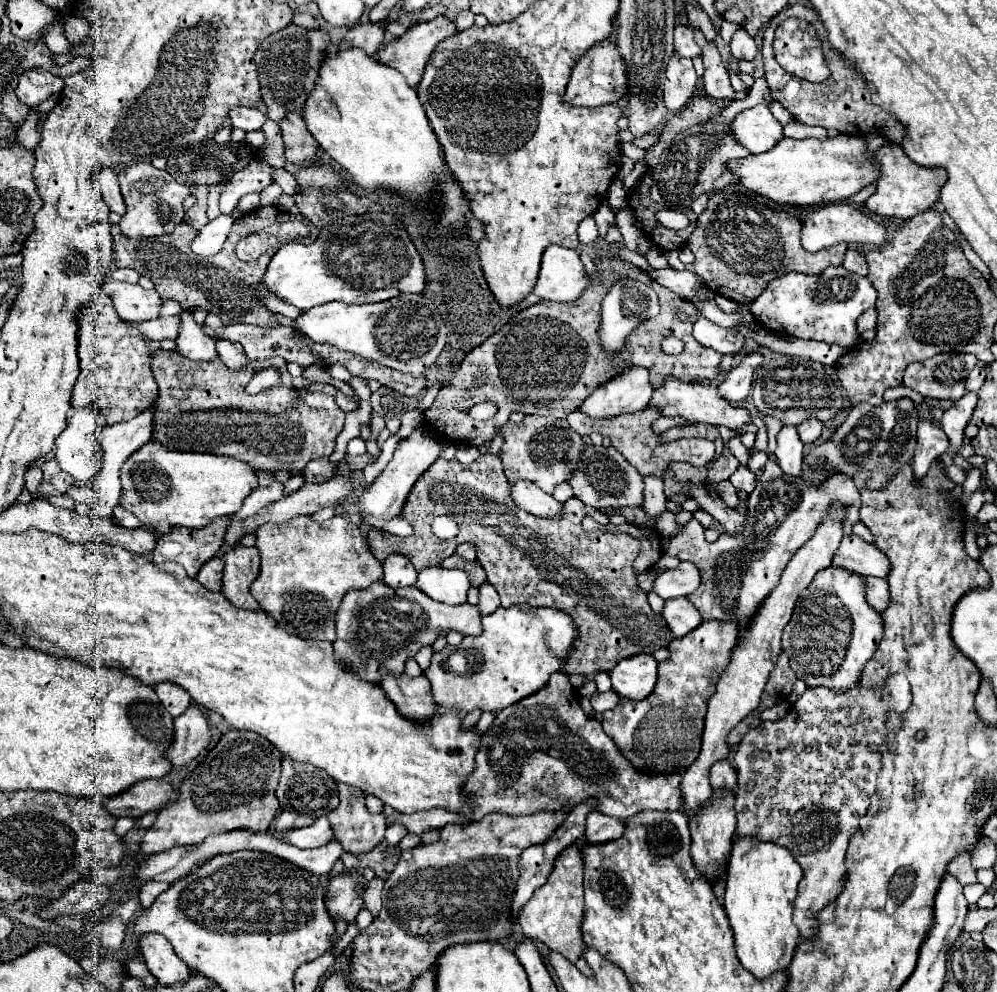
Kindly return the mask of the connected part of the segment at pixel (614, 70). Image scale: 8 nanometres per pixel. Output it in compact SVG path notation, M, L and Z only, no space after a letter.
M603 40L595 44L575 66L565 90L565 102L571 106L579 108L595 108L603 104L611 104L623 98L627 92L627 74L625 74L625 64L611 40Z

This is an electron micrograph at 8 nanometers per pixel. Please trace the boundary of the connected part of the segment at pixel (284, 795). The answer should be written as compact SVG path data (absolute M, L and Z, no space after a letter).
M283 758L281 766L283 770L281 770L279 786L277 786L277 798L283 810L295 810L311 818L329 816L329 812L335 810L335 806L339 804L339 790L337 790L337 782L327 772L311 764L297 764L291 758Z

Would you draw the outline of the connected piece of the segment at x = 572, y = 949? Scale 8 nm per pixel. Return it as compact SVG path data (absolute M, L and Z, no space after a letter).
M573 844L569 846L557 860L553 874L547 878L547 882L537 888L531 896L531 902L527 902L519 916L517 922L521 924L521 930L525 936L543 942L549 950L563 954L567 960L571 960L585 976L591 976L593 970L587 966L587 960L583 958L583 910L585 910L585 900L583 900L583 858L579 852L579 846Z

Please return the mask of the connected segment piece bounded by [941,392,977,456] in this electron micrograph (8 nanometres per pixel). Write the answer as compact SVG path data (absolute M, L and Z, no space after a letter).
M965 392L953 408L945 410L941 418L941 428L949 438L949 454L957 454L963 446L963 430L977 406L977 392Z

